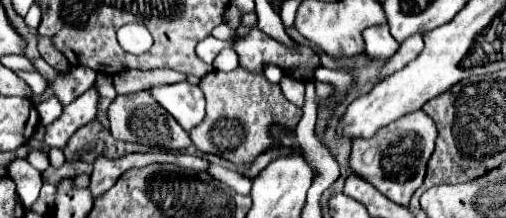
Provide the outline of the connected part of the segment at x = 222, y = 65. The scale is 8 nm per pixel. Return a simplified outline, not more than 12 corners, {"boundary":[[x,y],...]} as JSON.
{"boundary":[[225,48],[212,65],[216,71],[230,72],[239,66],[233,49]]}

